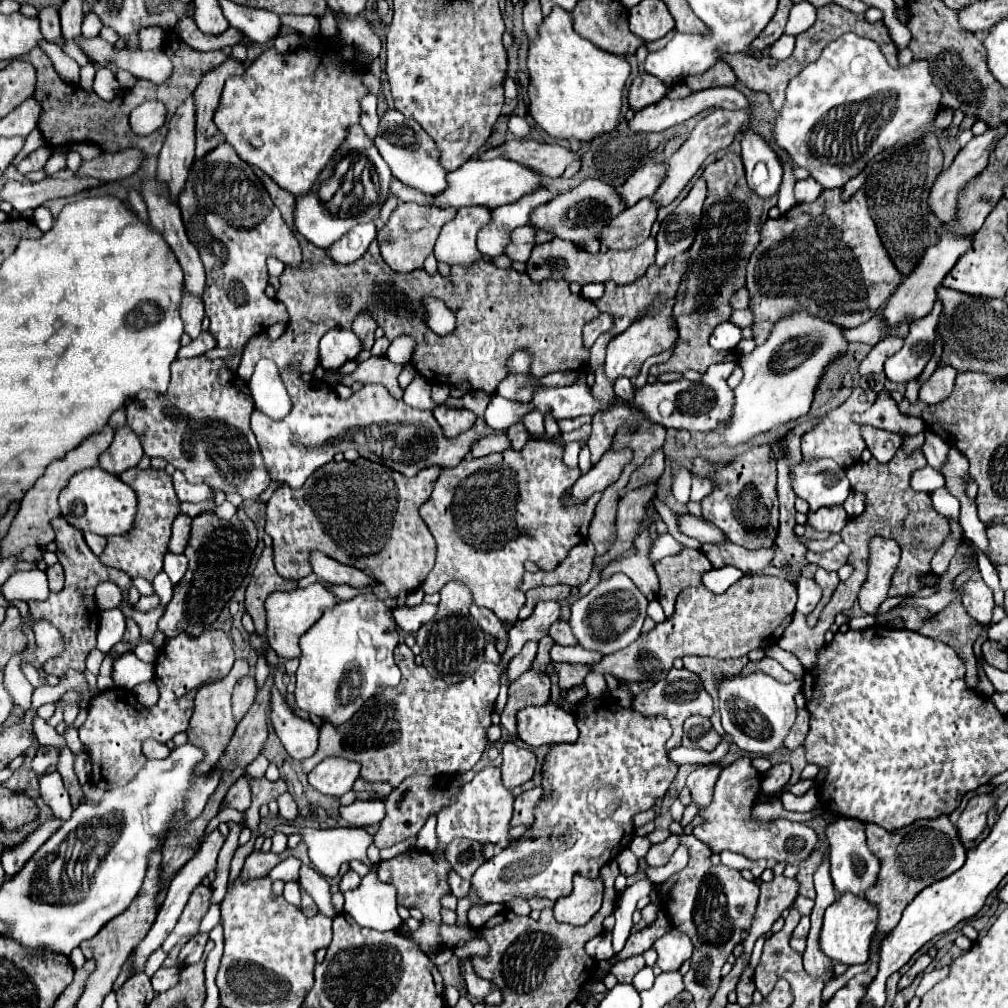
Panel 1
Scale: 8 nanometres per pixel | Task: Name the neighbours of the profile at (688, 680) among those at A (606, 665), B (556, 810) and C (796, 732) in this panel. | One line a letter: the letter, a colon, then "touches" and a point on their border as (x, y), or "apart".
A: touches (664, 678)
B: touches (655, 715)
C: apart

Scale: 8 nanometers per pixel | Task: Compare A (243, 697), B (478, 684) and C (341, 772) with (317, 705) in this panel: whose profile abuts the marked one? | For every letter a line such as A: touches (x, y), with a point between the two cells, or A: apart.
A: apart
B: touches (375, 693)
C: apart

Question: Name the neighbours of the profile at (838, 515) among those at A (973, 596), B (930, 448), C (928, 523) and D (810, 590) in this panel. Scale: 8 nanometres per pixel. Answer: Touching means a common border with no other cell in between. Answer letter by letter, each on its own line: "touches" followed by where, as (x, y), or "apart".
A: apart
B: apart
C: touches (845, 525)
D: apart

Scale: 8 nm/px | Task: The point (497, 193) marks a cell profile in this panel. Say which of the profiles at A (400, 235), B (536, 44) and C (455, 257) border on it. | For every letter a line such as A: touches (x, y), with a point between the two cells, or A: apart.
A: touches (446, 207)
B: apart
C: touches (475, 205)

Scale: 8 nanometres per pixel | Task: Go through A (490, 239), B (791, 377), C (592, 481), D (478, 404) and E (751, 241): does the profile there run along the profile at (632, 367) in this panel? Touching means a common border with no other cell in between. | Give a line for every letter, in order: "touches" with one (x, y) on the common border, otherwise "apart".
A: apart
B: apart
C: apart
D: apart
E: touches (674, 320)

